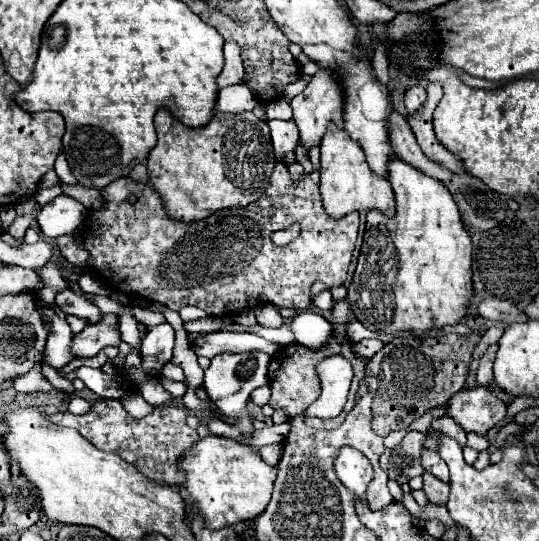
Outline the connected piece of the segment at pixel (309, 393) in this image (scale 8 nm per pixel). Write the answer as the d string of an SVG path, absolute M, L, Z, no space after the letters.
M332 336L330 342L328 342L322 350L316 350L316 352L314 352L314 350L308 350L308 348L304 348L304 346L300 346L300 344L290 344L290 346L284 346L282 350L278 350L278 354L272 356L272 362L270 362L270 366L268 366L268 378L270 378L270 384L272 384L270 406L272 406L272 408L284 408L284 410L288 412L290 418L302 414L302 412L304 412L304 410L306 410L306 408L318 398L318 394L320 394L320 380L318 380L316 366L322 362L322 358L326 358L326 356L336 356L336 354L344 356L344 358L352 364L352 368L354 368L354 380L352 380L352 388L350 388L350 394L348 394L348 402L346 402L344 410L340 412L340 416L330 418L330 420L306 418L306 424L312 426L312 428L324 428L324 430L330 430L330 428L340 426L340 424L344 422L346 414L348 414L348 412L354 408L354 404L356 404L358 382L362 380L362 376L364 376L364 368L366 368L366 364L360 362L360 360L352 354L352 350L350 350L350 342L344 340L344 336Z

